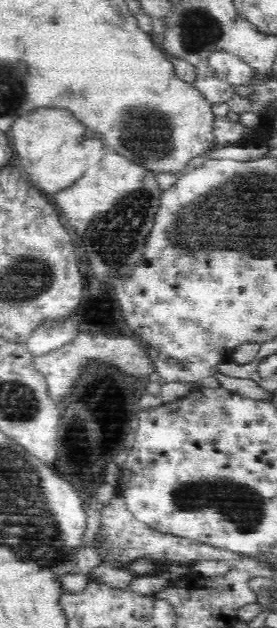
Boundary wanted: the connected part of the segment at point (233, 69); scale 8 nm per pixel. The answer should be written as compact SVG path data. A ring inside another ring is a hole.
M213 50L207 54L208 64L214 69L218 79L235 86L245 85L252 71L249 66L235 54L225 50Z

